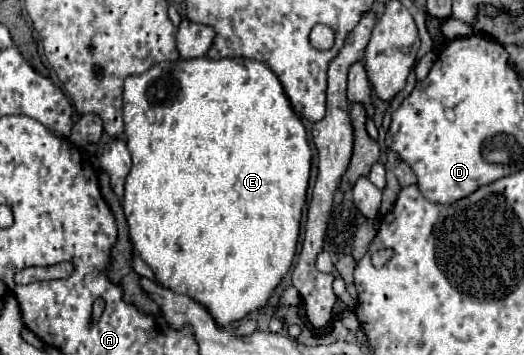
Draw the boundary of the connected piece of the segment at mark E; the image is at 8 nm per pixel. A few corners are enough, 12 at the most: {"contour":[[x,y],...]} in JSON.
{"contour":[[278,76],[124,82],[122,208],[220,326],[290,270],[312,148]]}

